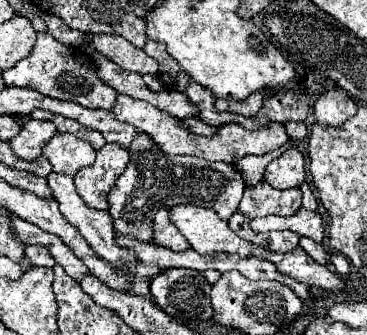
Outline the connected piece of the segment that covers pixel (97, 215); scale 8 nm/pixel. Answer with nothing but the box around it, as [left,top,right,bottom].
[47,172,137,266]

